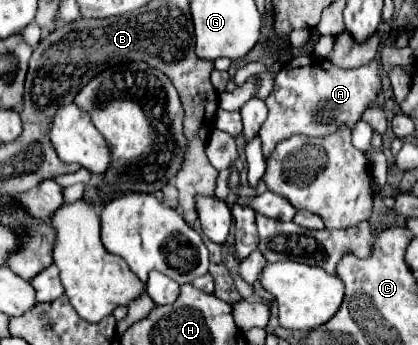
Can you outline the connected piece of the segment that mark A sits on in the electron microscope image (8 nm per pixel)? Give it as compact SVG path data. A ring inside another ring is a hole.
M315 54L299 56L299 58L289 60L281 68L281 72L277 74L275 88L269 94L269 98L265 100L269 114L267 114L267 120L263 122L263 126L259 130L259 136L263 140L263 154L265 154L265 158L275 148L275 144L279 144L281 138L291 138L291 134L329 136L343 124L347 128L355 128L355 124L359 122L359 118L365 112L365 108L375 104L379 92L381 92L381 62L379 60L371 60L369 64L361 66L361 68L355 68L355 70L339 68L339 66L331 64L327 58L315 56Z

